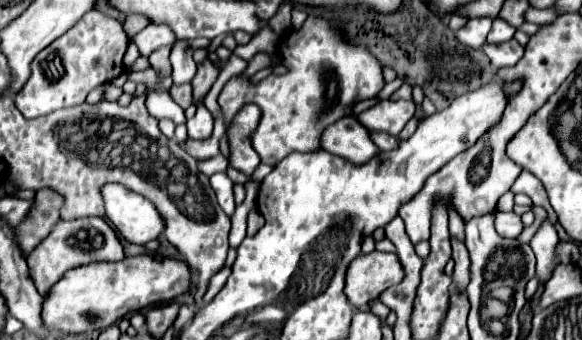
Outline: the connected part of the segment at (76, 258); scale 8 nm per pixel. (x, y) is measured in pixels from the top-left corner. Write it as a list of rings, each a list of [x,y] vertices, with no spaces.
[[[80,218],[80,220],[60,220],[52,234],[40,242],[30,254],[28,254],[28,268],[30,276],[38,288],[38,292],[46,298],[50,288],[72,268],[90,264],[90,262],[118,262],[124,260],[124,248],[112,230],[112,226],[104,218]]]

